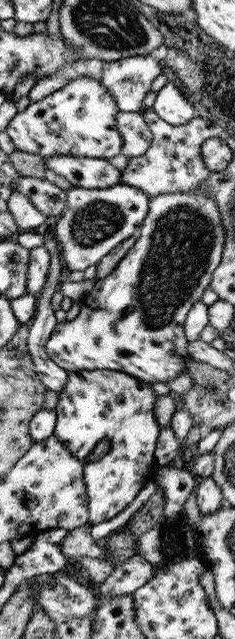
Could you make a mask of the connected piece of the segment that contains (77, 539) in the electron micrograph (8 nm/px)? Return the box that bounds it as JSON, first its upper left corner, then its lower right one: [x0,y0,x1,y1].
[60,526,107,560]

